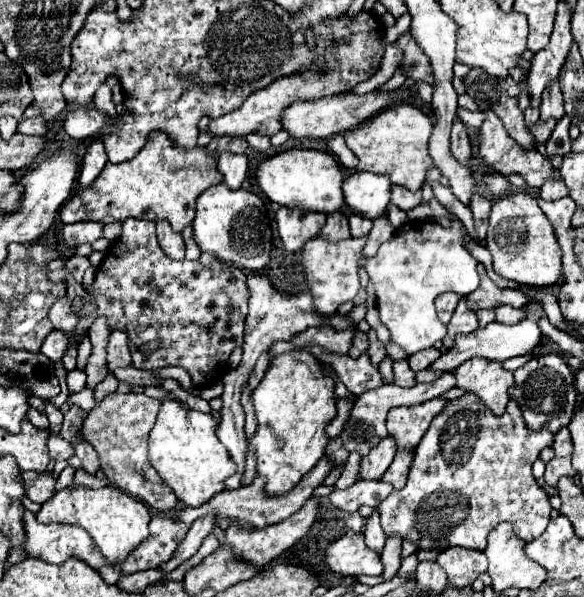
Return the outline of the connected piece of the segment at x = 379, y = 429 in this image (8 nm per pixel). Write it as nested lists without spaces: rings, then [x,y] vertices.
[[[444,372],[438,380],[434,380],[430,384],[416,384],[412,388],[400,388],[396,384],[386,384],[386,386],[380,386],[378,390],[374,390],[374,392],[366,392],[366,394],[358,396],[356,402],[354,402],[352,416],[350,416],[344,432],[340,434],[344,438],[344,448],[348,452],[360,452],[362,456],[366,456],[388,434],[388,430],[386,430],[388,410],[392,410],[396,406],[402,406],[402,404],[422,404],[426,400],[442,396],[446,390],[450,390],[454,386],[456,386],[454,372]]]

